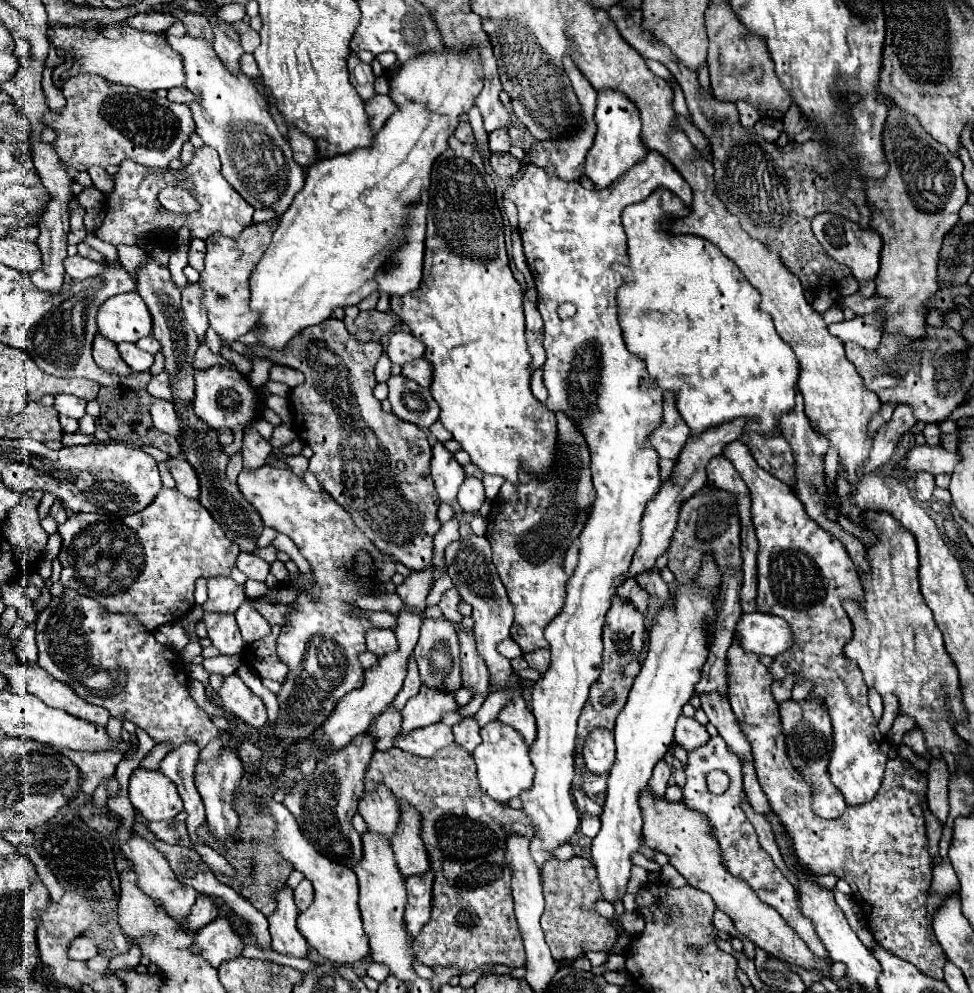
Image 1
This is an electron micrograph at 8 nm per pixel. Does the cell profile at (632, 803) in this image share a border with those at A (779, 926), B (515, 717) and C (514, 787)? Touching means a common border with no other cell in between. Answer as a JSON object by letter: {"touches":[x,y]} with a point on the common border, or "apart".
{"A":{"touches":[641,815]},"B":"apart","C":"apart"}

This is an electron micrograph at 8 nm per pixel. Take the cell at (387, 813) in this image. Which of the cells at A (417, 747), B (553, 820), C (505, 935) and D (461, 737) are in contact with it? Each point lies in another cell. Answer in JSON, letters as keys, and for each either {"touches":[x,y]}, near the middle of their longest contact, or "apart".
{"A":"apart","B":"apart","C":{"touches":[388,790]},"D":"apart"}

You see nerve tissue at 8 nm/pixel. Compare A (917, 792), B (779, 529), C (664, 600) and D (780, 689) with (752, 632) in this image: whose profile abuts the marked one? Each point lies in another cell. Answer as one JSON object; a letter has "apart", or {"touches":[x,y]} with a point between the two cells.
{"A":{"touches":[744,649]},"B":{"touches":[788,626]},"C":"apart","D":"apart"}

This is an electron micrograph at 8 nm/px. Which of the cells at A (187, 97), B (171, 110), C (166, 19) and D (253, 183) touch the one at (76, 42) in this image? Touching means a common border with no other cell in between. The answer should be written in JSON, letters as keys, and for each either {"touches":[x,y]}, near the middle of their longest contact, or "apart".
{"A":{"touches":[175,87]},"B":{"touches":[110,81]},"C":{"touches":[143,30]},"D":{"touches":[179,55]}}

